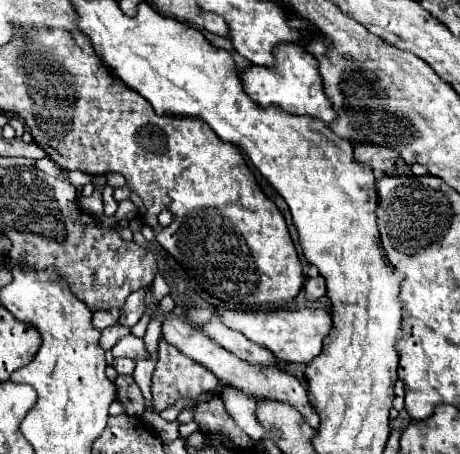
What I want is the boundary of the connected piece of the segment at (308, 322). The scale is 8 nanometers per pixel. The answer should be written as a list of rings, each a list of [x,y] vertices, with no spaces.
[[[219,309],[223,323],[239,333],[243,333],[253,343],[269,349],[277,359],[289,363],[309,363],[321,353],[323,339],[329,335],[333,327],[333,319],[325,309],[279,309],[279,311],[255,311],[255,313],[239,313],[239,311],[223,311]]]

